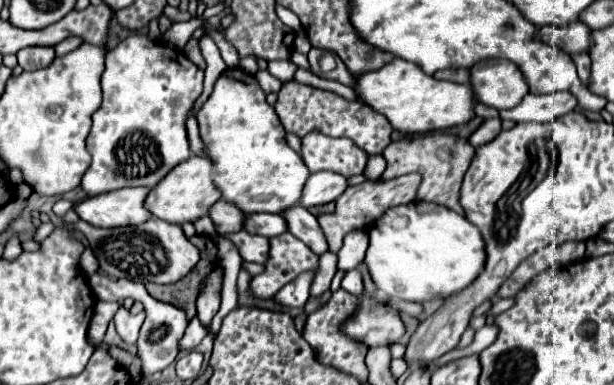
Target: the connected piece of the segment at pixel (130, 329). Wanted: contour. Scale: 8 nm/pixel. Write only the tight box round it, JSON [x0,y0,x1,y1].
[113,306,145,344]

